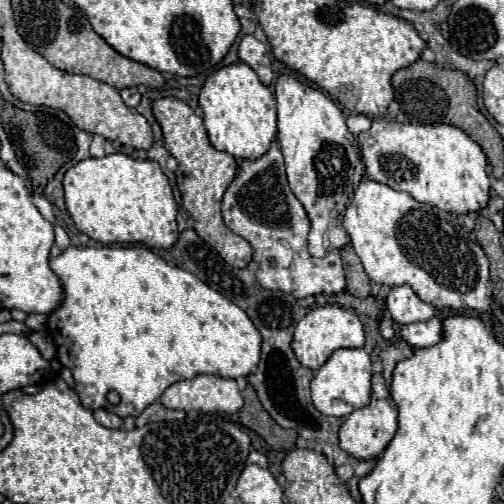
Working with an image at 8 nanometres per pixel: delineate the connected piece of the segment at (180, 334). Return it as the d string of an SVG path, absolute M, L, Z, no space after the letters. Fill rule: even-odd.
M67 247L61 255L51 257L49 259L51 269L55 271L55 275L59 277L61 285L63 285L63 303L53 309L49 313L49 321L47 321L47 329L49 335L53 337L55 345L57 345L57 359L61 361L63 367L71 369L73 379L75 379L75 391L79 395L79 401L85 409L95 411L95 409L105 409L111 411L119 417L137 417L141 415L141 411L145 407L149 407L151 403L155 403L161 393L183 379L193 379L195 375L217 375L217 377L225 377L225 379L237 379L237 377L247 377L251 373L257 371L257 363L259 363L259 353L261 353L261 335L255 329L255 325L251 323L251 319L247 317L247 313L243 309L239 309L235 303L231 303L229 299L225 299L223 295L219 295L217 291L213 291L209 285L205 285L203 281L199 281L193 273L183 271L179 267L169 267L159 255L152 252L147 247ZM109 391L117 391L121 395L121 403L119 405L111 405L105 397Z

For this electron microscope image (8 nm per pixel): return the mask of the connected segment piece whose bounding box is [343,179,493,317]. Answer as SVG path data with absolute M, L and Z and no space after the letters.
M365 179L355 189L343 227L371 281L389 287L407 283L437 309L475 309L487 317L493 315L487 257L477 241L471 241L471 233L457 221L455 213L417 203L409 193Z

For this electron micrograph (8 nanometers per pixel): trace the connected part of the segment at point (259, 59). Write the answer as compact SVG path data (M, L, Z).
M243 35L241 43L239 43L239 59L243 63L247 63L259 75L263 85L269 87L273 83L269 49L267 49L267 45L263 41L255 39L255 35Z

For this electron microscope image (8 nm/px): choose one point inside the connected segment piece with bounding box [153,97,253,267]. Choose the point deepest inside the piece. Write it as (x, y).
(204, 173)

